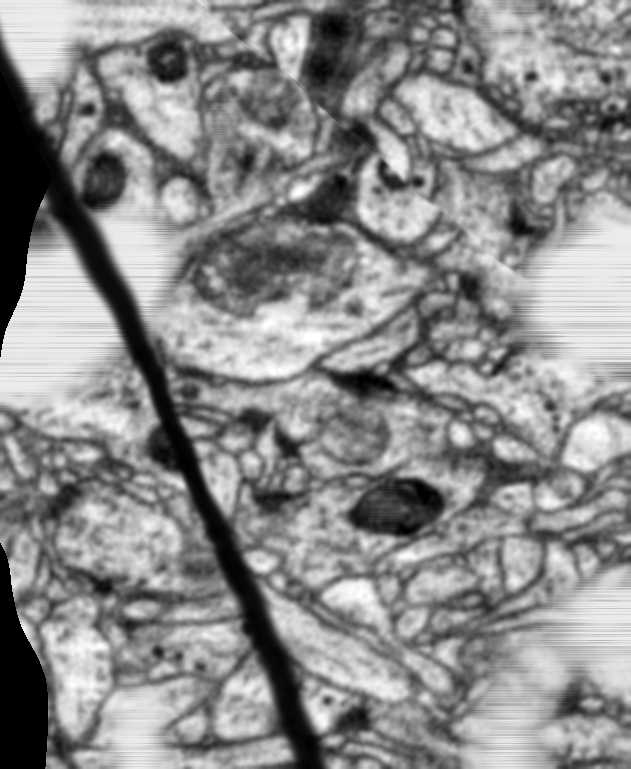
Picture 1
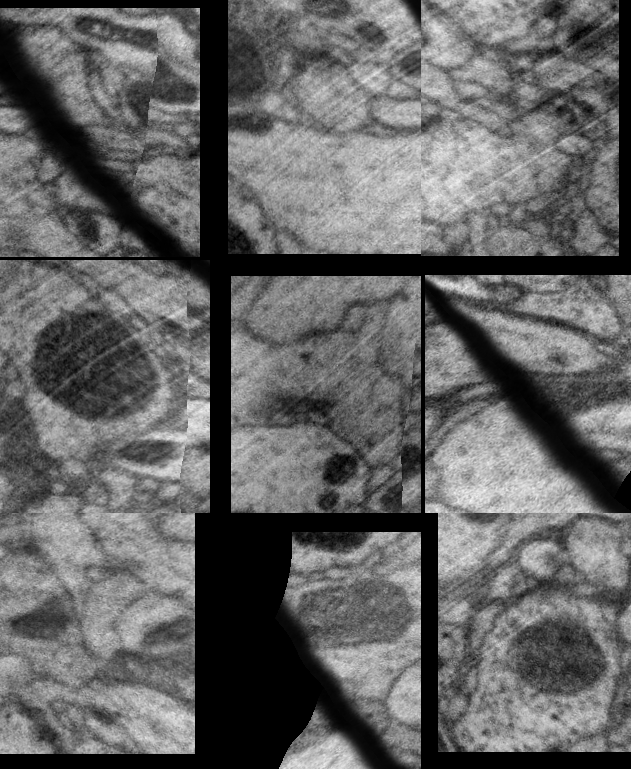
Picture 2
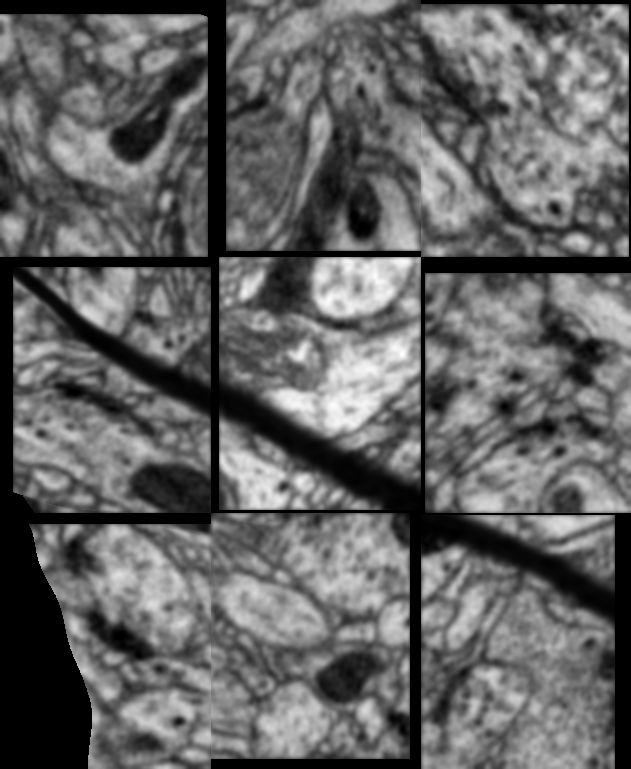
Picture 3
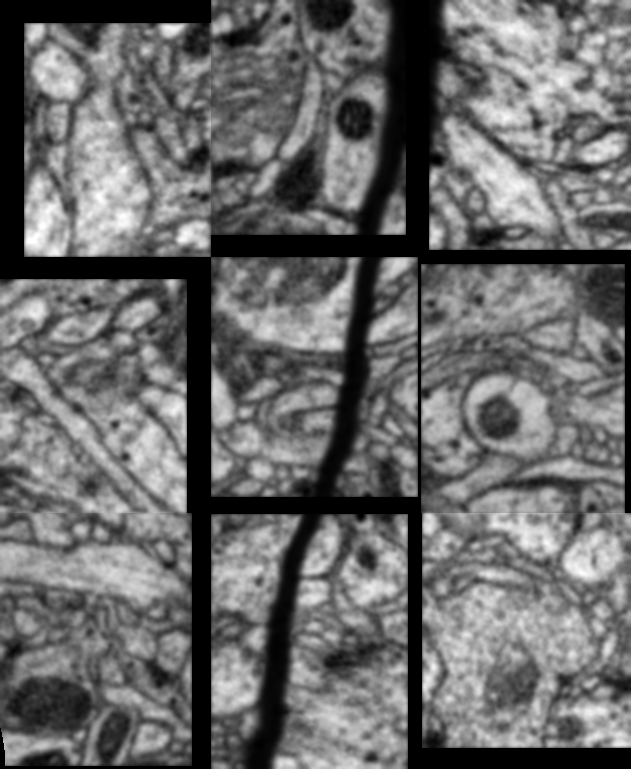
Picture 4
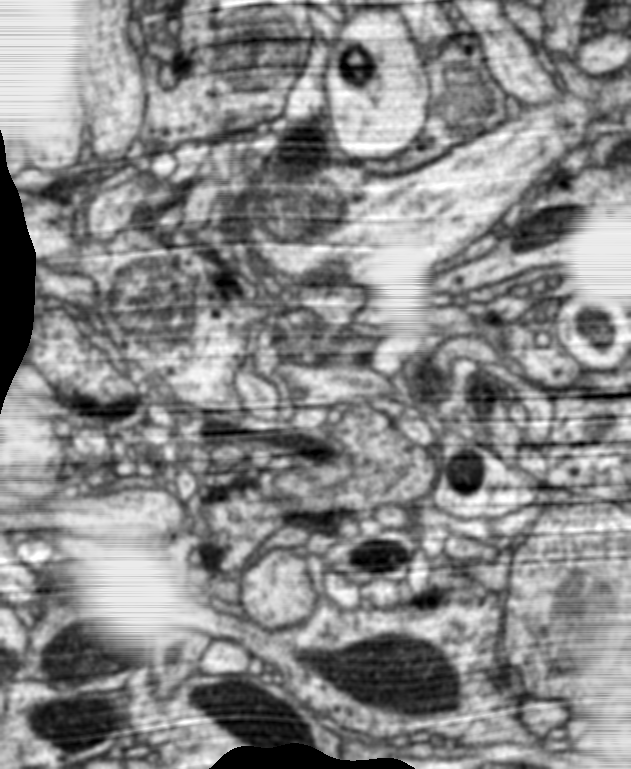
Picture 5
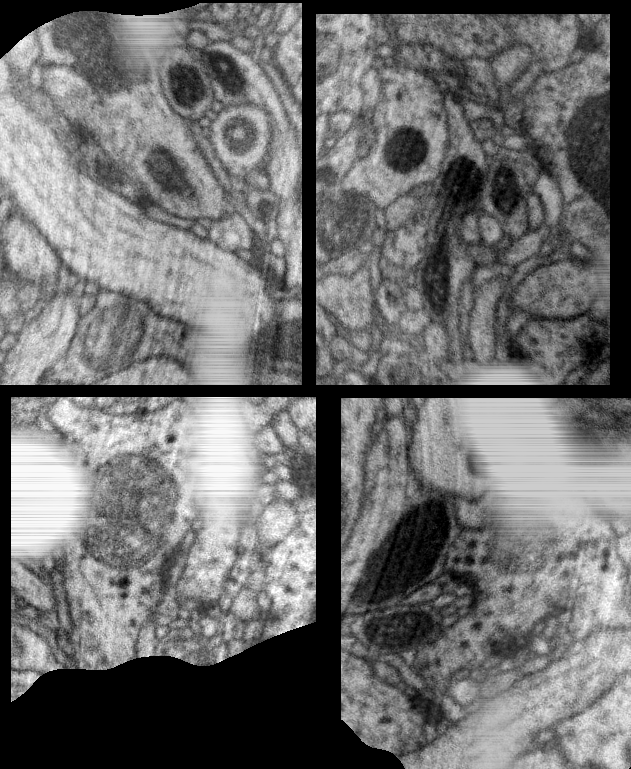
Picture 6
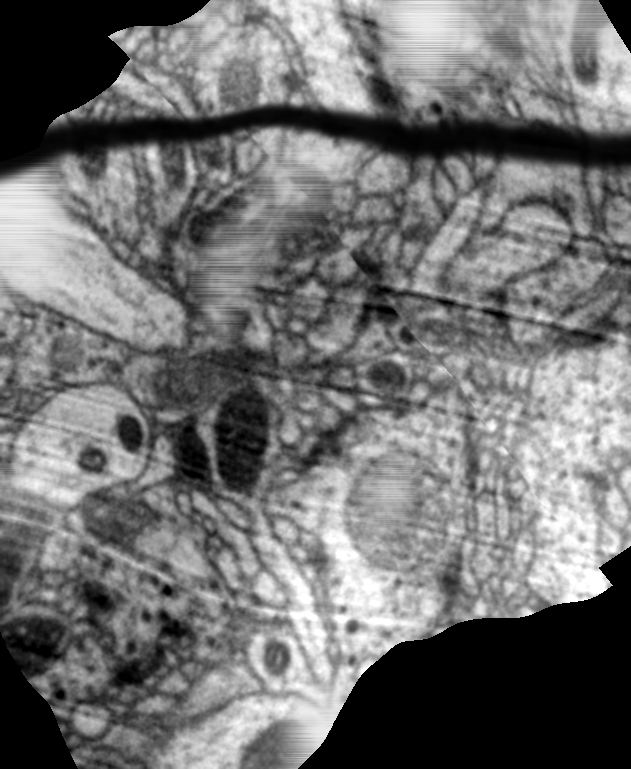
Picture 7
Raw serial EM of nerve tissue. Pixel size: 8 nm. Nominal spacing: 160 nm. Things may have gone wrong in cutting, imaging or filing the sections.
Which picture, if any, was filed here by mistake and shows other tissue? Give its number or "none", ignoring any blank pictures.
2

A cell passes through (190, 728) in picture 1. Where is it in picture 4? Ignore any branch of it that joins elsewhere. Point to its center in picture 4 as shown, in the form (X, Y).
(151, 738)

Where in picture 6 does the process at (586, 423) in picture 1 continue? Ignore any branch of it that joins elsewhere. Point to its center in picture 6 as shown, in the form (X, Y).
(242, 137)

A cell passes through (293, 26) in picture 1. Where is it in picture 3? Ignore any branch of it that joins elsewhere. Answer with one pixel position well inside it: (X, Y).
(321, 127)

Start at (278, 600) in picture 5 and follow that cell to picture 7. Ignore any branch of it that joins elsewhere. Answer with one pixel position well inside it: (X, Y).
(529, 237)

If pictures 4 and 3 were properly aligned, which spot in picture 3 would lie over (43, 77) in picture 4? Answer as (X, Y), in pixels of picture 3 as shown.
(25, 143)

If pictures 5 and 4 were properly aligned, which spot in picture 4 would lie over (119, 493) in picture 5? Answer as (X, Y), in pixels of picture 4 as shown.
(57, 541)

